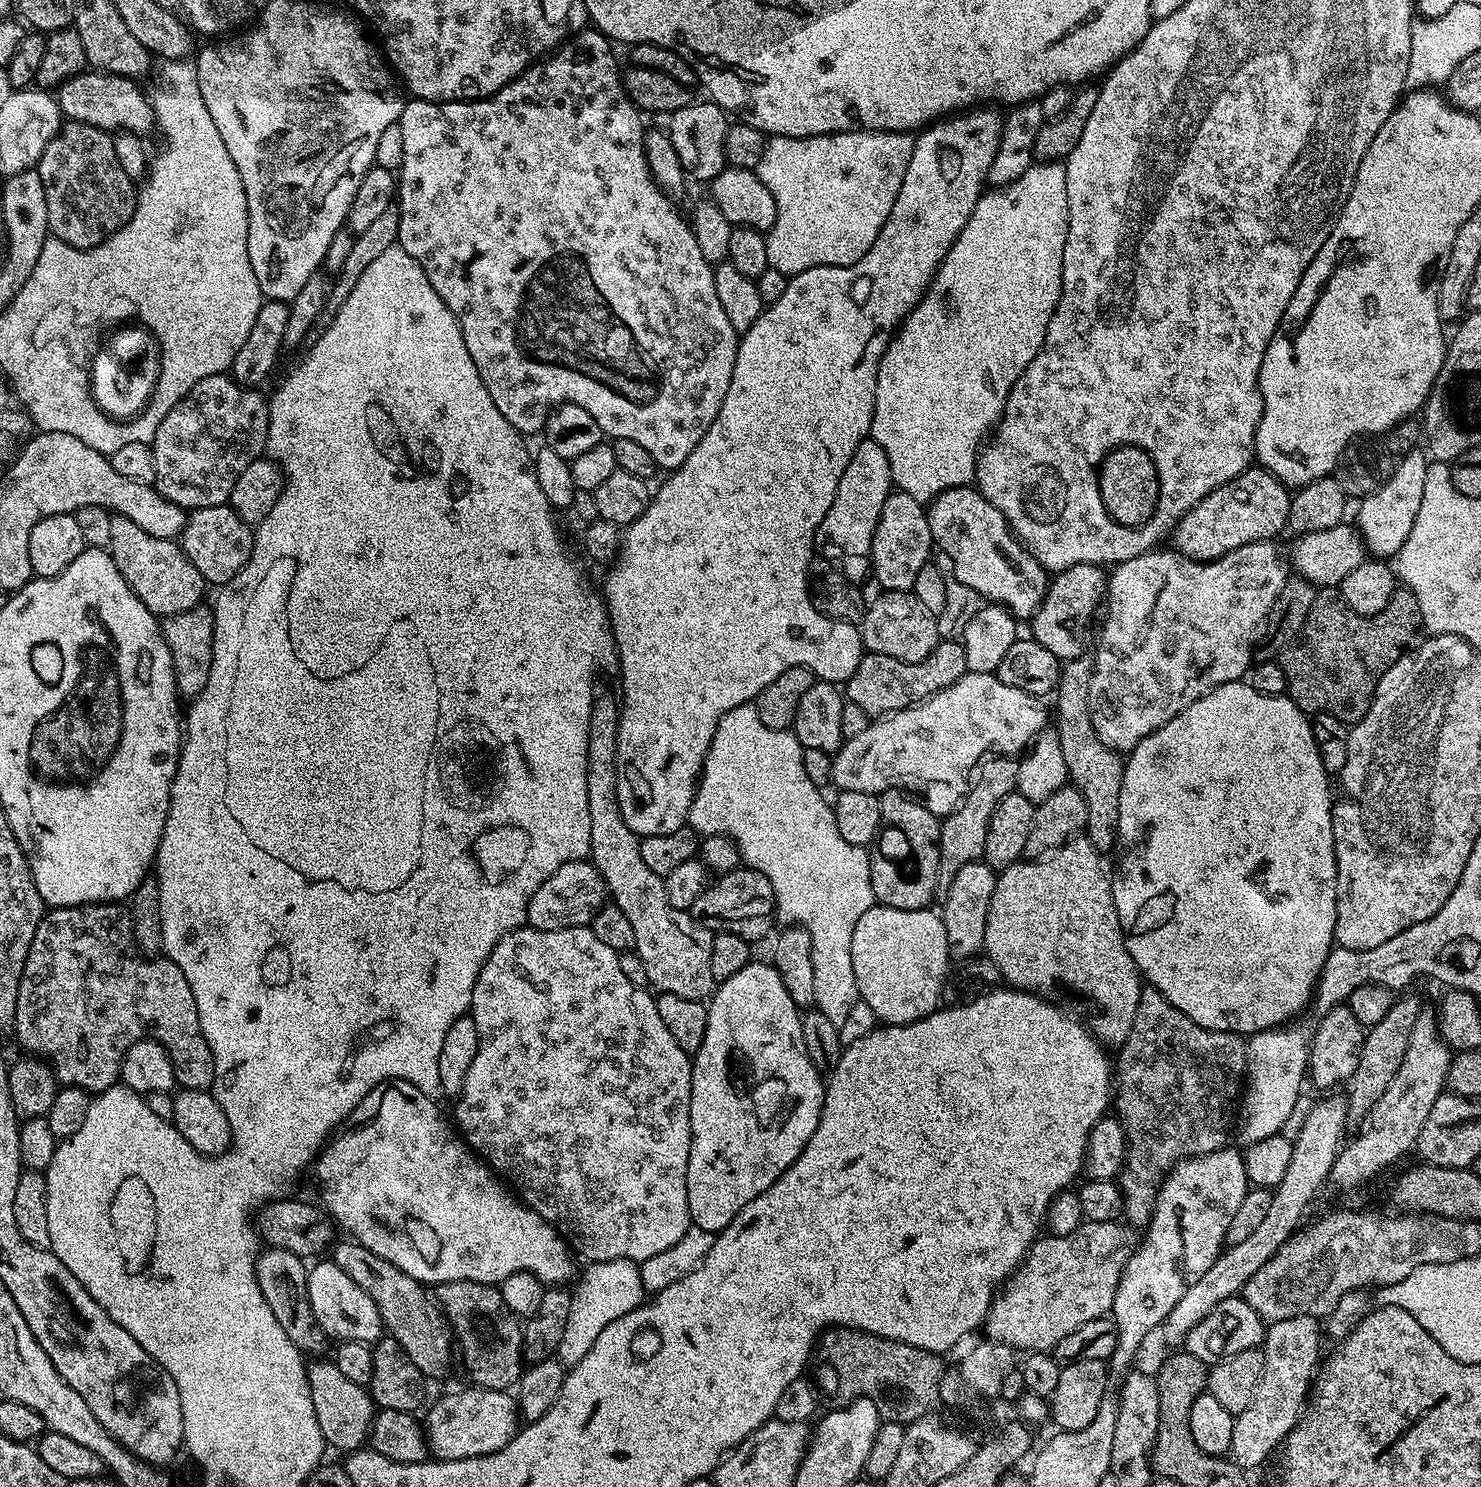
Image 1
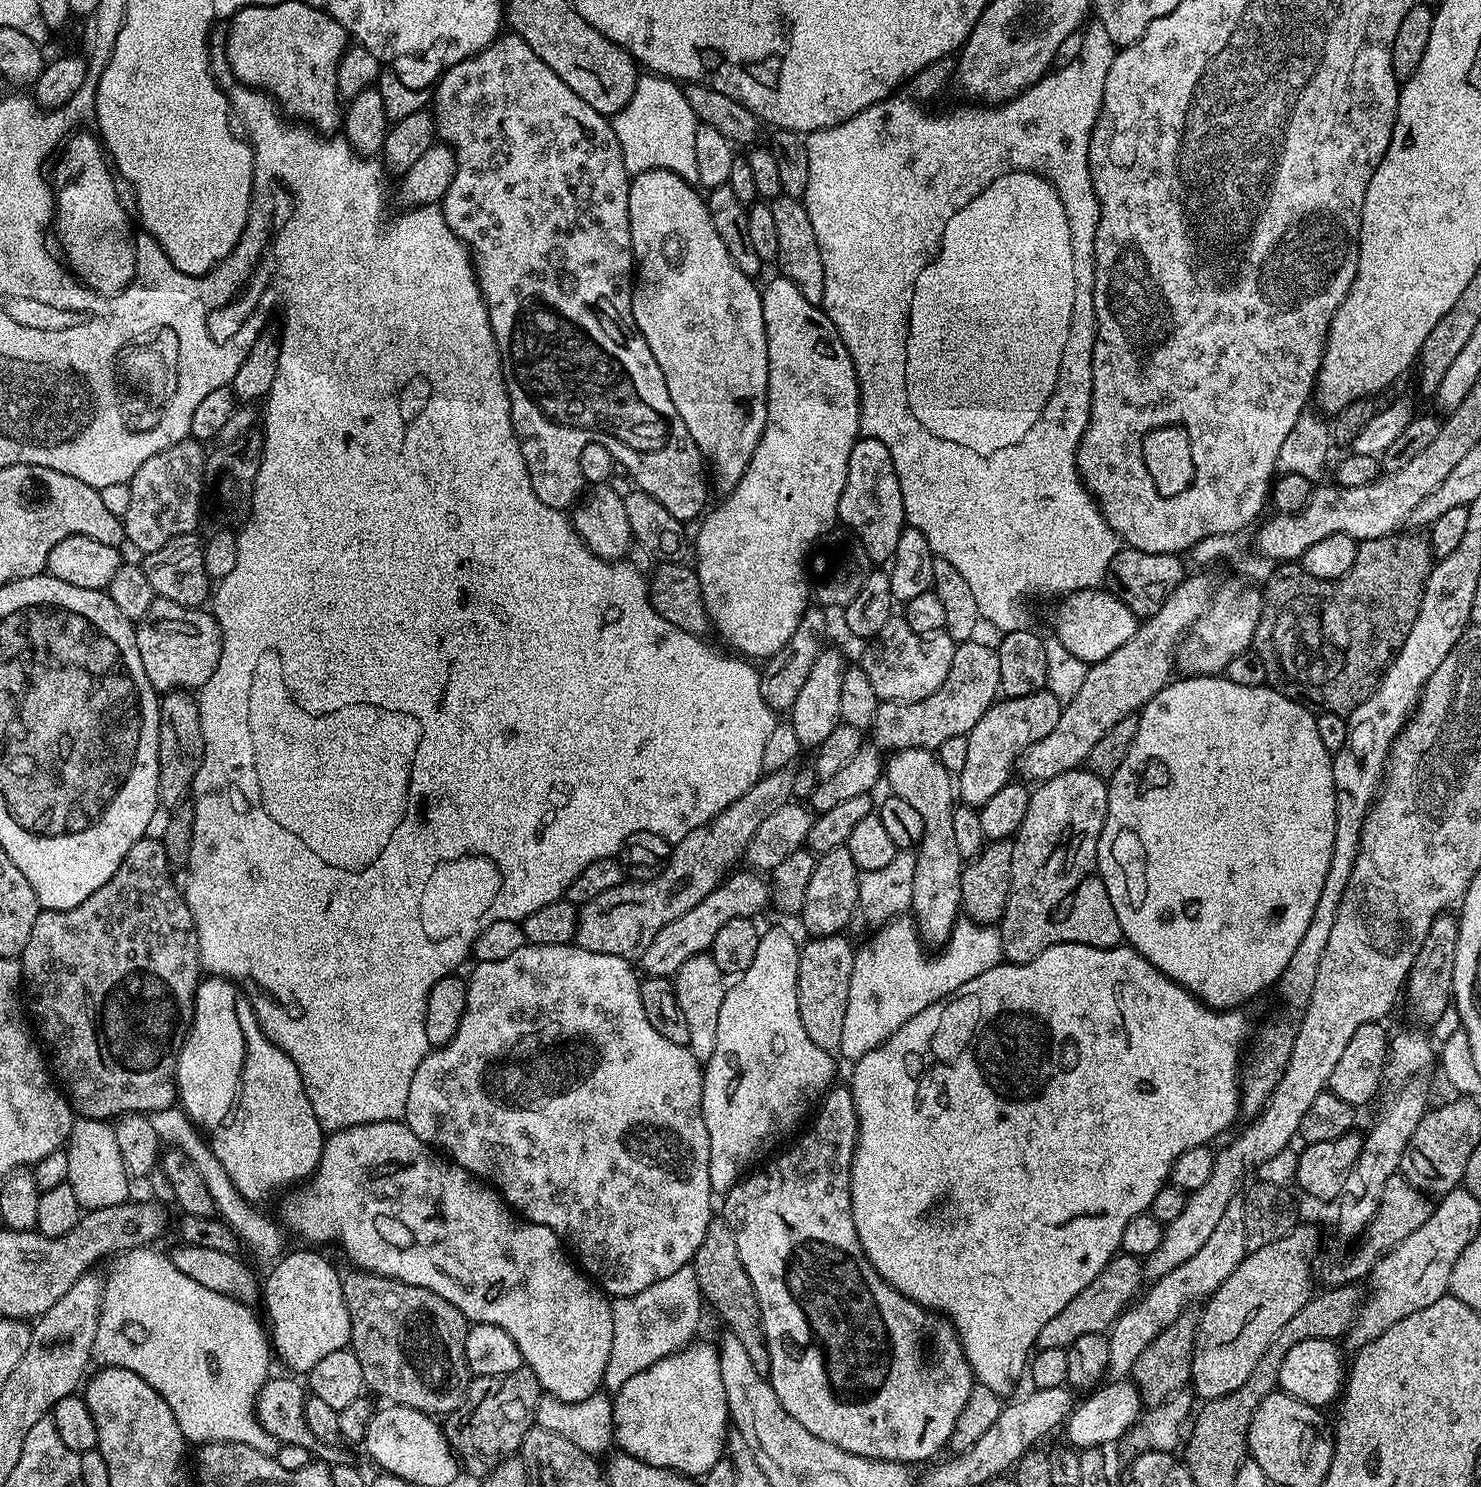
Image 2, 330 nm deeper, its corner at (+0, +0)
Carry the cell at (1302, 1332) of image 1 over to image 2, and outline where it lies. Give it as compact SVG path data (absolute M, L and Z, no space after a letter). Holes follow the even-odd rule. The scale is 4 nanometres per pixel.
M1415 1027L1404 1028L1401 1032L1393 1031L1388 1042L1388 1061L1384 1064L1384 1083L1380 1117L1372 1124L1372 1129L1364 1136L1364 1145L1358 1154L1358 1162L1354 1162L1354 1170L1350 1170L1350 1178L1346 1178L1346 1186L1342 1186L1342 1194L1338 1201L1340 1209L1336 1212L1336 1228L1348 1240L1359 1241L1365 1235L1380 1205L1382 1190L1386 1186L1386 1178L1397 1175L1400 1159L1410 1136L1418 1127L1419 1120L1430 1108L1428 1102L1428 1075L1434 1072L1434 1044L1427 1040Z

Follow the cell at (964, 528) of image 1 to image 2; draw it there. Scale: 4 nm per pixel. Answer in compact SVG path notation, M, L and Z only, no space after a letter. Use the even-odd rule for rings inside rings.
M1103 587L1087 588L1077 592L1069 592L1064 600L1056 608L1056 632L1055 639L1070 654L1074 654L1076 660L1089 666L1102 662L1118 646L1123 646L1134 638L1138 627L1138 618L1122 603L1117 596Z

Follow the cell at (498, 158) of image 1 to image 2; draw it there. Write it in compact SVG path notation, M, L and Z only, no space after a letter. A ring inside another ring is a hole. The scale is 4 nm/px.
M515 34L497 36L490 47L483 48L478 54L458 62L452 68L443 69L442 75L444 77L436 84L436 96L434 92L430 100L430 111L436 121L435 135L456 154L456 169L443 196L442 211L446 226L454 230L472 258L472 268L480 283L480 292L484 296L484 305L490 318L490 330L498 346L504 385L510 398L514 434L518 438L518 446L522 450L534 494L538 494L538 498L542 498L546 506L561 510L571 509L581 499L586 488L582 469L578 467L578 454L582 454L584 444L602 442L602 446L610 450L617 465L627 473L639 491L662 502L662 506L666 506L666 510L670 510L674 518L685 522L691 522L692 519L695 521L705 511L704 503L708 500L710 480L706 475L706 461L698 446L694 446L694 438L690 438L686 422L682 422L678 410L674 410L674 402L670 402L670 390L666 390L666 378L662 378L662 370L658 362L654 362L654 354L650 354L650 350L646 348L646 338L642 338L634 322L634 261L628 205L630 174L626 170L626 162L622 158L611 119L594 110L594 106L582 102L582 98L578 98L578 94L574 94L574 90L570 90L570 86L566 86L566 82L562 82L562 78L558 78L558 74L554 74L554 70L550 70L550 66L546 66L546 62L542 62L542 58L534 54L534 50L530 50L530 46L526 46L523 38Z

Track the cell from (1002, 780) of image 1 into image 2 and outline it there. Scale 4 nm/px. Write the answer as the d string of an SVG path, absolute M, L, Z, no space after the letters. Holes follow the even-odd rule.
M1047 690L993 702L963 741L964 761L960 764L960 776L958 772L959 799L961 796L967 807L979 810L997 790L1002 790L1002 786L1013 779L1025 750L1058 726L1061 707L1061 700Z

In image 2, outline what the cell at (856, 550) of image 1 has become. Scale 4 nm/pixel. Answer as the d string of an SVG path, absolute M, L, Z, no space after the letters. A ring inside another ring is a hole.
M860 436L854 450L850 450L846 486L842 486L842 498L836 507L836 515L839 523L844 523L853 532L851 535L858 544L860 539L859 547L873 565L880 566L891 561L894 550L898 550L898 538L906 527L906 521L902 490L898 486L898 474L894 470L890 450L886 450L878 438Z

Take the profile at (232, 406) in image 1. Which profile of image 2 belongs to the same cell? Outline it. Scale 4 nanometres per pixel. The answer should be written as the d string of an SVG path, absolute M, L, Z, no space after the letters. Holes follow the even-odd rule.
M185 438L174 446L146 458L142 466L132 476L130 490L130 510L122 518L124 539L140 551L140 554L157 552L175 536L195 533L200 520L200 495L206 492L204 482L204 462L206 448L201 441Z

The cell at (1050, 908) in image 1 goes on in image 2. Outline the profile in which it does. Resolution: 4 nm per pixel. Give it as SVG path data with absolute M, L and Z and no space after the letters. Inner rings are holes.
M1087 767L1071 768L1054 778L1035 785L1026 818L1012 840L1010 866L1010 898L998 925L1004 960L1014 964L1028 964L1055 944L1089 944L1099 948L1114 948L1124 940L1118 914L1106 894L1106 886L1096 866L1098 842L1102 826L1108 817L1108 780L1089 772Z

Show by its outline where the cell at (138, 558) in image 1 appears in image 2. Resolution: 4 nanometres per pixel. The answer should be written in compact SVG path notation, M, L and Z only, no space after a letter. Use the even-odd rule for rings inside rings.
M159 598L153 599L147 616L139 621L136 641L138 654L142 654L142 666L157 694L203 688L222 654L222 634L211 611L203 607L183 608L178 602Z

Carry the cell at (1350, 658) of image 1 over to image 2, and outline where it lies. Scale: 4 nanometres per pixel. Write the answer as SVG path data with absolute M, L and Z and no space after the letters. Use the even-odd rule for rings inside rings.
M1416 530L1406 531L1383 536L1382 538L1374 538L1373 540L1359 541L1356 546L1354 566L1350 566L1350 570L1346 570L1346 574L1342 574L1342 578L1337 580L1314 578L1310 574L1306 574L1299 563L1296 562L1284 562L1274 568L1273 573L1270 574L1267 583L1262 588L1260 621L1254 630L1252 648L1258 654L1258 658L1262 658L1263 664L1266 666L1268 684L1275 688L1277 692L1282 693L1286 698L1296 700L1299 704L1305 706L1311 706L1320 712L1333 712L1343 717L1347 717L1349 712L1352 712L1358 706L1362 706L1362 702L1366 702L1366 698L1370 698L1370 694L1376 692L1376 687L1380 685L1384 671L1400 653L1402 642L1406 642L1406 634L1410 634L1410 626L1414 626L1414 618L1418 618L1418 606L1422 606L1422 594L1434 563L1432 545L1429 544L1427 535Z

